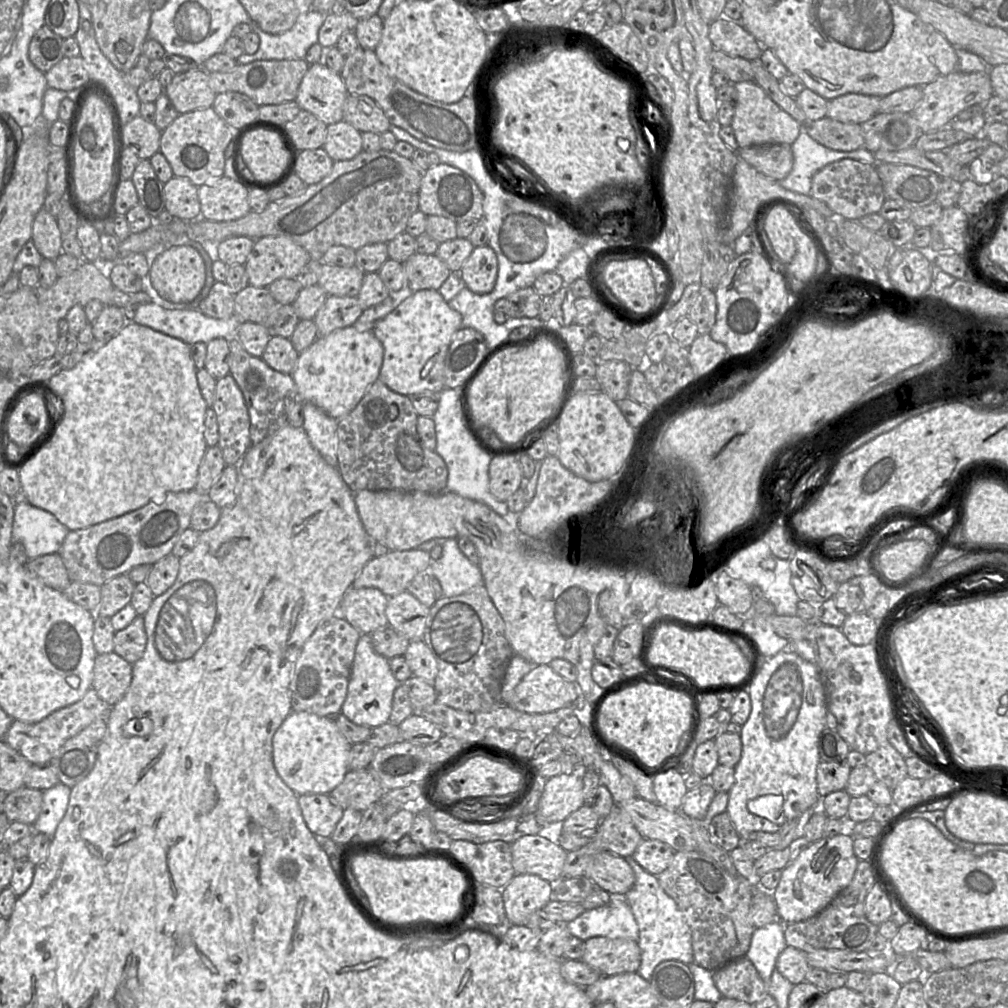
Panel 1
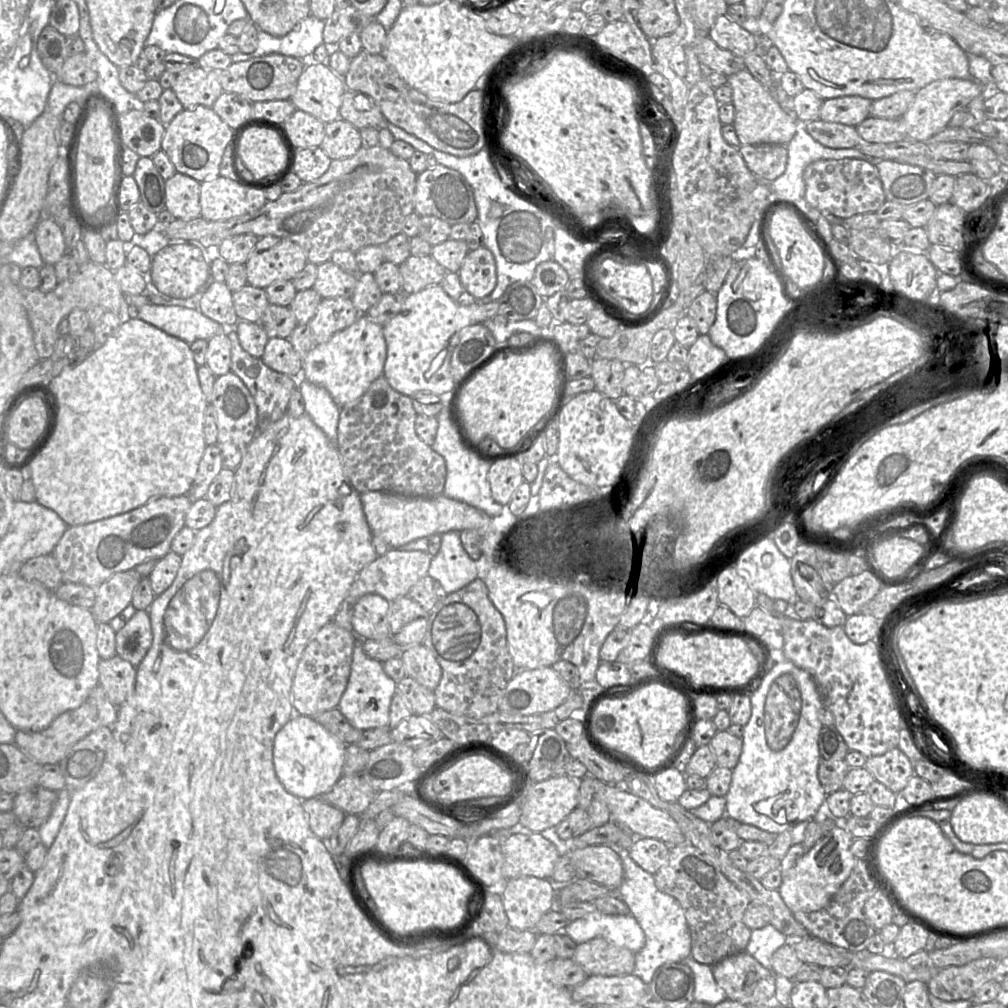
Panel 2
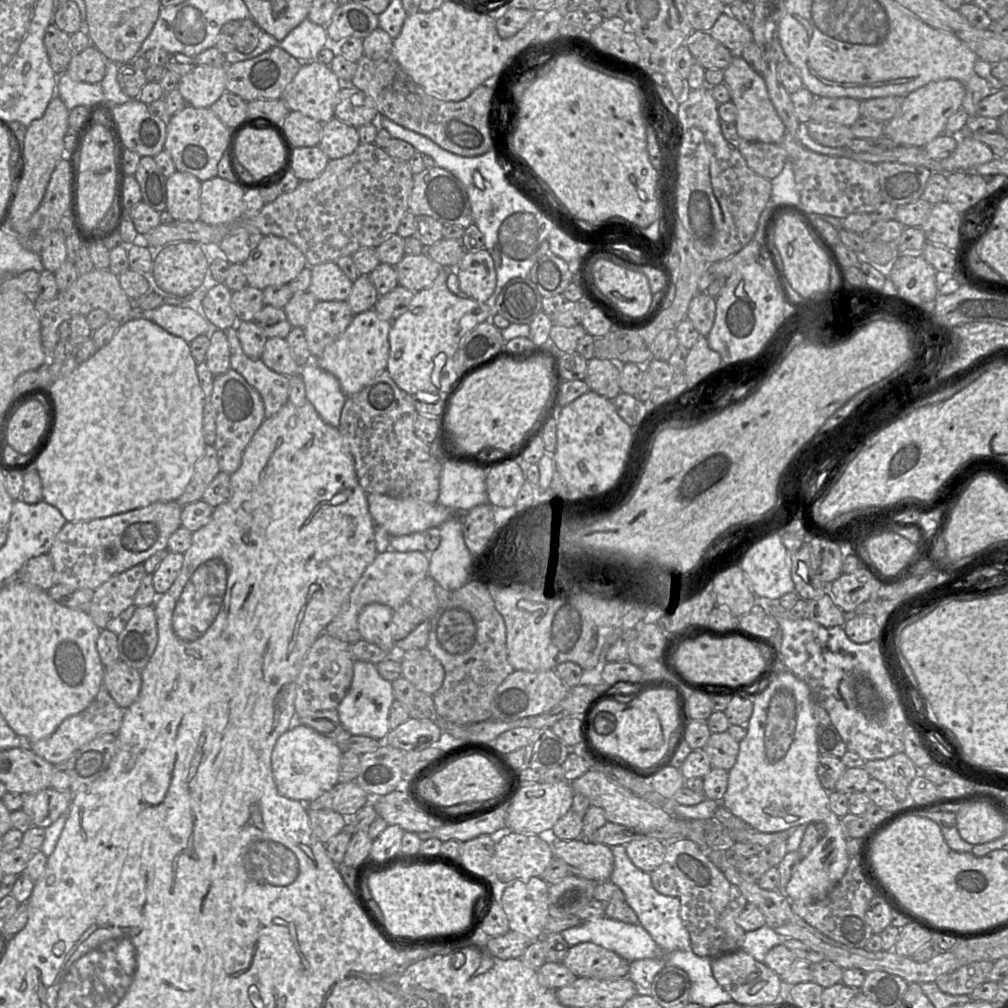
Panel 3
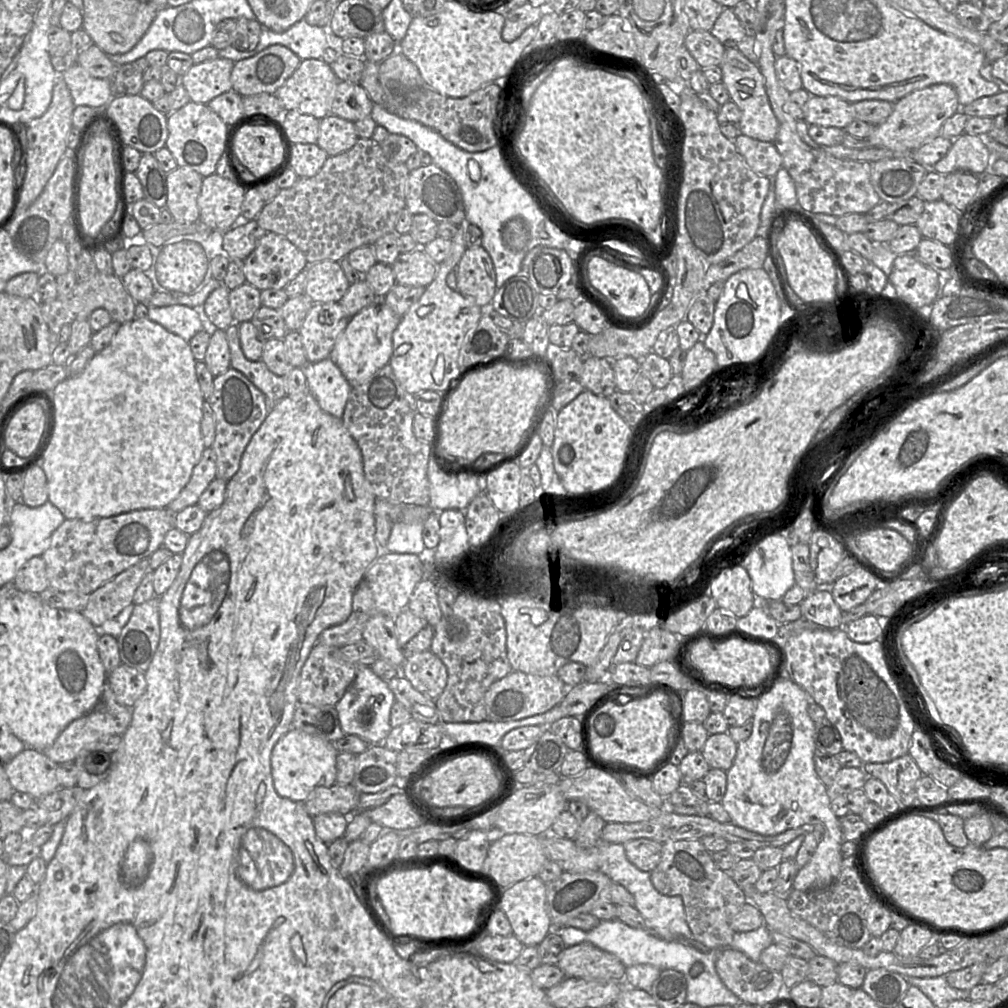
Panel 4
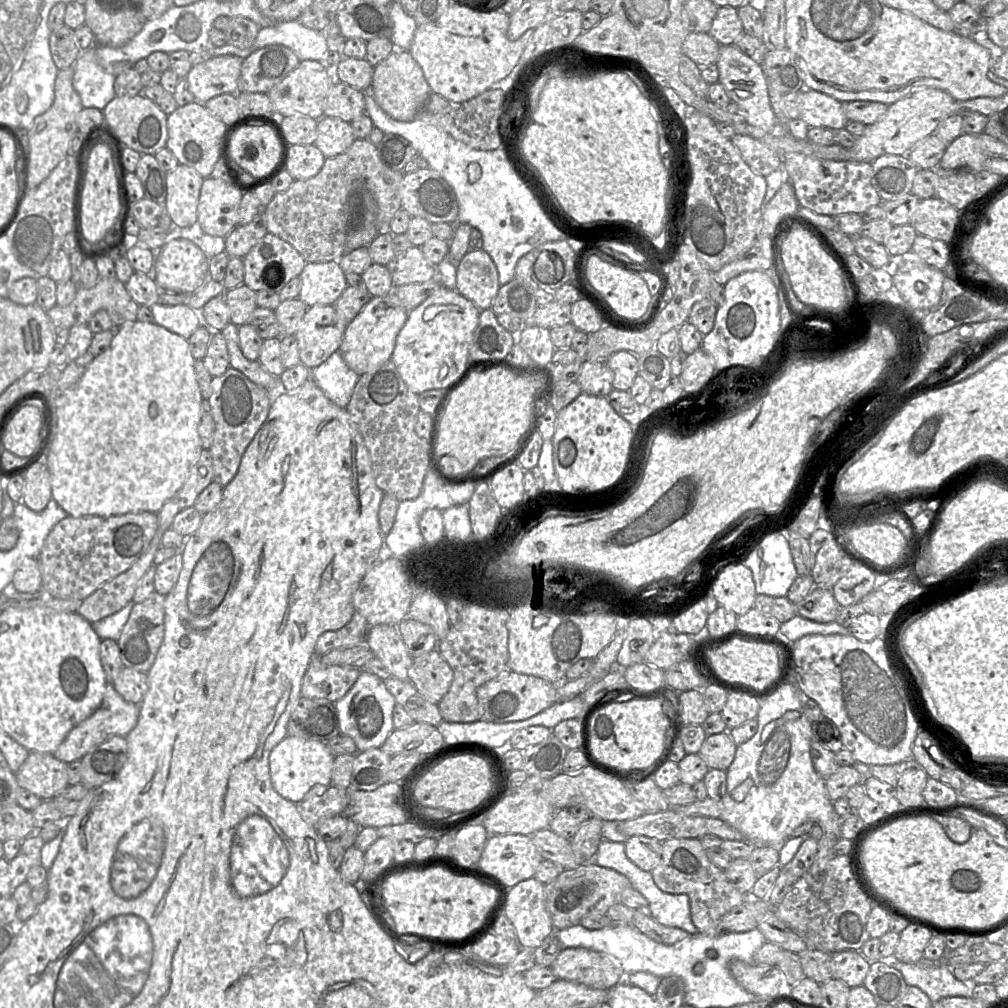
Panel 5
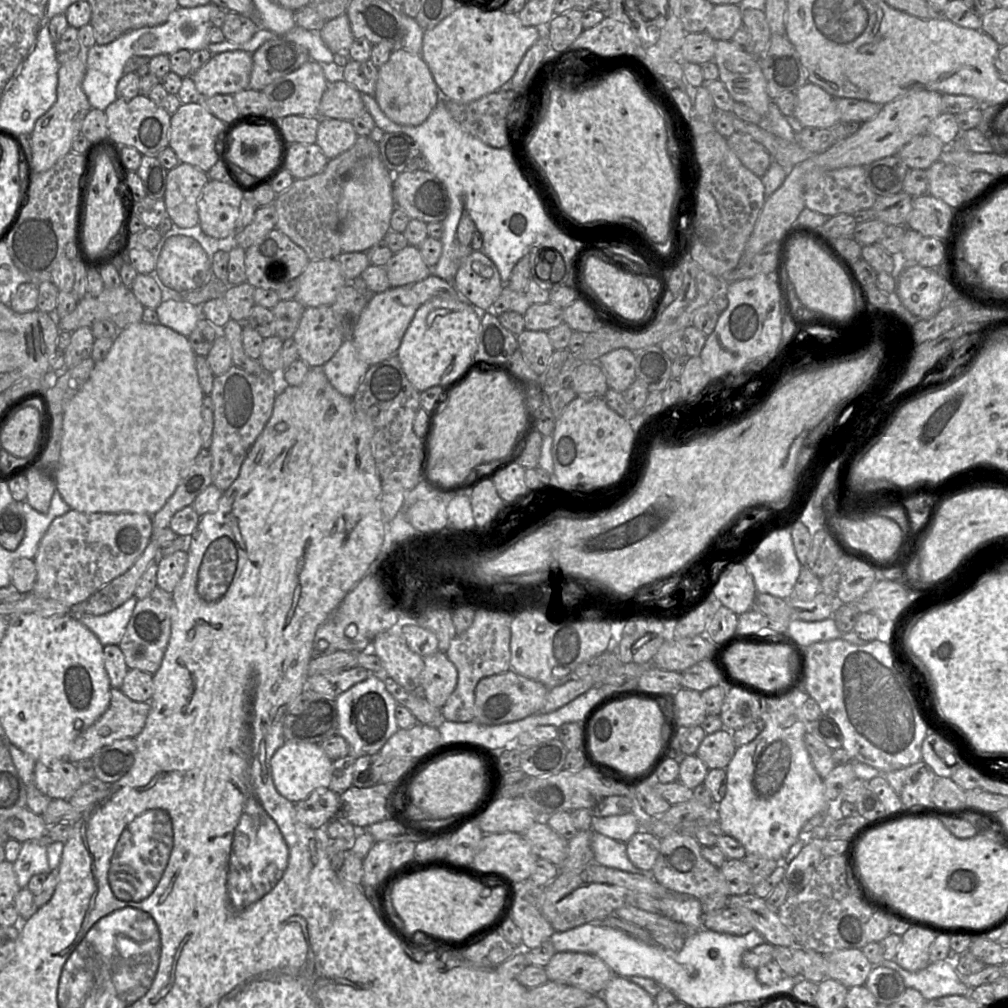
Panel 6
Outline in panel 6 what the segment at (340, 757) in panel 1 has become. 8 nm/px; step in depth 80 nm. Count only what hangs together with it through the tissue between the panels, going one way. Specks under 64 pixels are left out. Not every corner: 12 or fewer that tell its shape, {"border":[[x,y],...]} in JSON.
{"border":[[286,742],[271,759],[292,803],[326,790],[333,761],[319,744]]}

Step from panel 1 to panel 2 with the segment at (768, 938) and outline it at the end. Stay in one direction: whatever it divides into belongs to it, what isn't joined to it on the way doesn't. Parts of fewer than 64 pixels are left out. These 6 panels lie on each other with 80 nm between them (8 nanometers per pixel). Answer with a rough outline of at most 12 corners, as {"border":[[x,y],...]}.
{"border":[[771,924],[752,930],[745,952],[771,969],[790,940]]}

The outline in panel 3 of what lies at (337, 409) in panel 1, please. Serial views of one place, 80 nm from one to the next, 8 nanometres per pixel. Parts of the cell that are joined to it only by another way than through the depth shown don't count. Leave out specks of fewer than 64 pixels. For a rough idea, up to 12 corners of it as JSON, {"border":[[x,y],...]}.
{"border":[[356,314],[313,360],[346,396],[386,369],[392,321]]}

